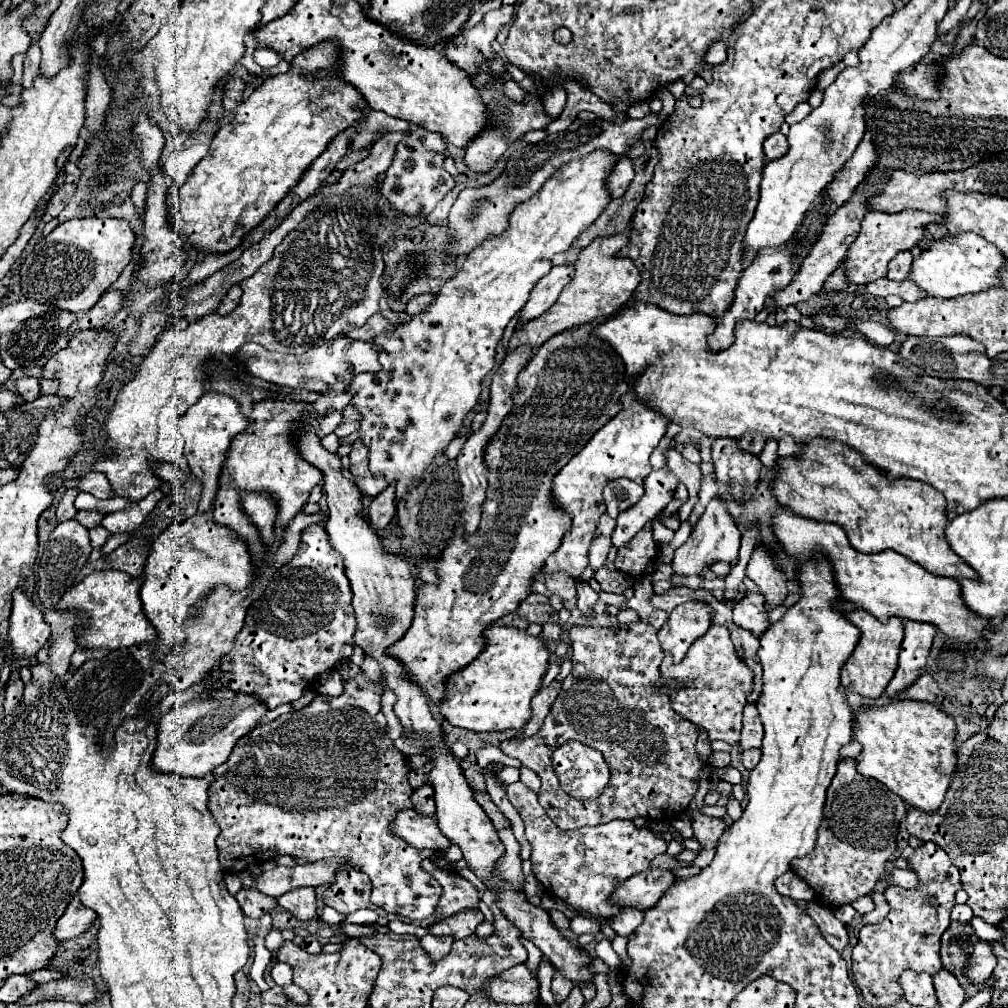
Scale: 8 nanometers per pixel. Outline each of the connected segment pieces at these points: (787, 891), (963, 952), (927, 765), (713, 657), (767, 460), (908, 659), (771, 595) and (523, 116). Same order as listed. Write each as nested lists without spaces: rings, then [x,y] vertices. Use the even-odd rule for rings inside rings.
[[[793,870],[779,876],[775,880],[775,884],[777,884],[777,890],[781,896],[789,896],[793,900],[807,900],[807,902],[815,898],[809,884],[805,884],[805,880],[801,880]]]
[[[951,922],[951,926],[947,928],[947,932],[941,938],[943,968],[957,976],[957,980],[961,982],[961,986],[965,988],[969,998],[985,988],[985,984],[975,986],[967,980],[967,976],[963,976],[963,968],[969,960],[969,952],[973,950],[975,942],[977,942],[977,934],[975,934],[973,926],[971,924],[961,924],[961,922]]]
[[[893,700],[887,706],[881,708],[865,708],[859,712],[855,730],[855,740],[863,746],[861,758],[857,762],[859,774],[865,778],[875,778],[881,784],[885,784],[893,794],[901,796],[907,806],[913,806],[921,812],[937,812],[941,806],[945,792],[949,790],[951,778],[957,768],[957,746],[955,746],[955,734],[957,726],[951,716],[941,712],[937,706],[927,702],[915,702],[915,700]]]
[[[711,626],[705,636],[695,640],[681,664],[673,664],[669,662],[669,656],[665,656],[661,662],[661,679],[663,684],[670,687],[672,681],[676,681],[676,686],[681,689],[669,691],[673,710],[685,720],[703,728],[709,736],[709,742],[739,742],[743,708],[749,692],[753,690],[753,672],[735,654],[735,648],[729,640],[729,630],[725,626]]]
[[[767,440],[767,444],[765,444],[759,460],[761,460],[761,464],[763,464],[765,468],[769,468],[769,470],[777,464],[777,442],[775,442],[775,440]]]
[[[907,620],[903,624],[905,624],[905,638],[901,644],[899,668],[885,690],[889,698],[895,698],[899,692],[907,690],[921,676],[921,670],[925,668],[931,650],[931,642],[937,632],[933,626],[921,622]]]
[[[765,546],[753,548],[753,554],[747,564],[747,578],[751,578],[763,590],[767,610],[779,606],[785,600],[787,578]]]
[[[479,74],[473,78],[475,88],[481,92],[483,102],[489,108],[489,128],[485,128],[467,148],[465,148],[465,164],[471,172],[479,172],[479,174],[487,174],[495,168],[495,164],[499,162],[499,158],[503,156],[503,152],[509,148],[511,142],[515,142],[517,138],[521,138],[525,132],[531,130],[541,130],[545,128],[551,118],[545,114],[545,108],[541,104],[541,100],[533,94],[527,96],[525,104],[515,104],[509,98],[505,98],[503,88],[501,88],[501,80],[497,80],[497,76],[489,76],[489,74]]]

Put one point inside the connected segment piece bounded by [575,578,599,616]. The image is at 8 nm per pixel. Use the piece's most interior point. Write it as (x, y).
(586, 596)

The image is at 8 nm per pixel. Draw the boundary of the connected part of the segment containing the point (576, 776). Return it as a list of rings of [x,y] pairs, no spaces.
[[[579,742],[563,744],[553,752],[553,766],[561,788],[575,798],[597,798],[609,784],[609,768],[601,752]]]

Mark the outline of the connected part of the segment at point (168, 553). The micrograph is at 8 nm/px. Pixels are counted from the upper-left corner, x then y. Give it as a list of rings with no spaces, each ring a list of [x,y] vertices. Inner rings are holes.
[[[211,510],[167,526],[151,544],[141,586],[143,610],[159,634],[159,642],[153,652],[155,658],[163,658],[177,642],[183,640],[183,622],[189,616],[189,608],[205,598],[217,584],[229,584],[233,590],[243,590],[255,576],[257,568],[253,566],[249,548],[245,548],[245,542],[237,532],[217,524]]]

